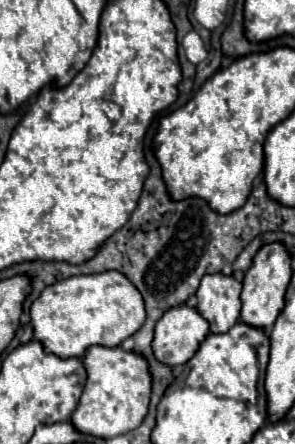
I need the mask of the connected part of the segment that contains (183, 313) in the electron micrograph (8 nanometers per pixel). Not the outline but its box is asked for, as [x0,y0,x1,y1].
[152,304,208,366]

